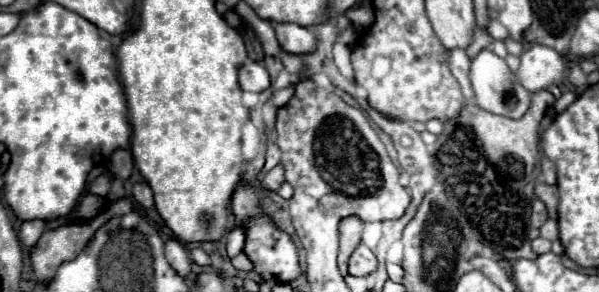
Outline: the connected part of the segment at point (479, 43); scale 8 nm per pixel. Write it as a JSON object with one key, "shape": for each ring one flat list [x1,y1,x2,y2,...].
{"shape":[[482,31,480,35,474,35,474,41,468,45,468,49,466,49,466,53,468,53,468,57,476,57,476,53,480,51,480,49,484,49,484,47,488,47,490,45,490,37]]}

